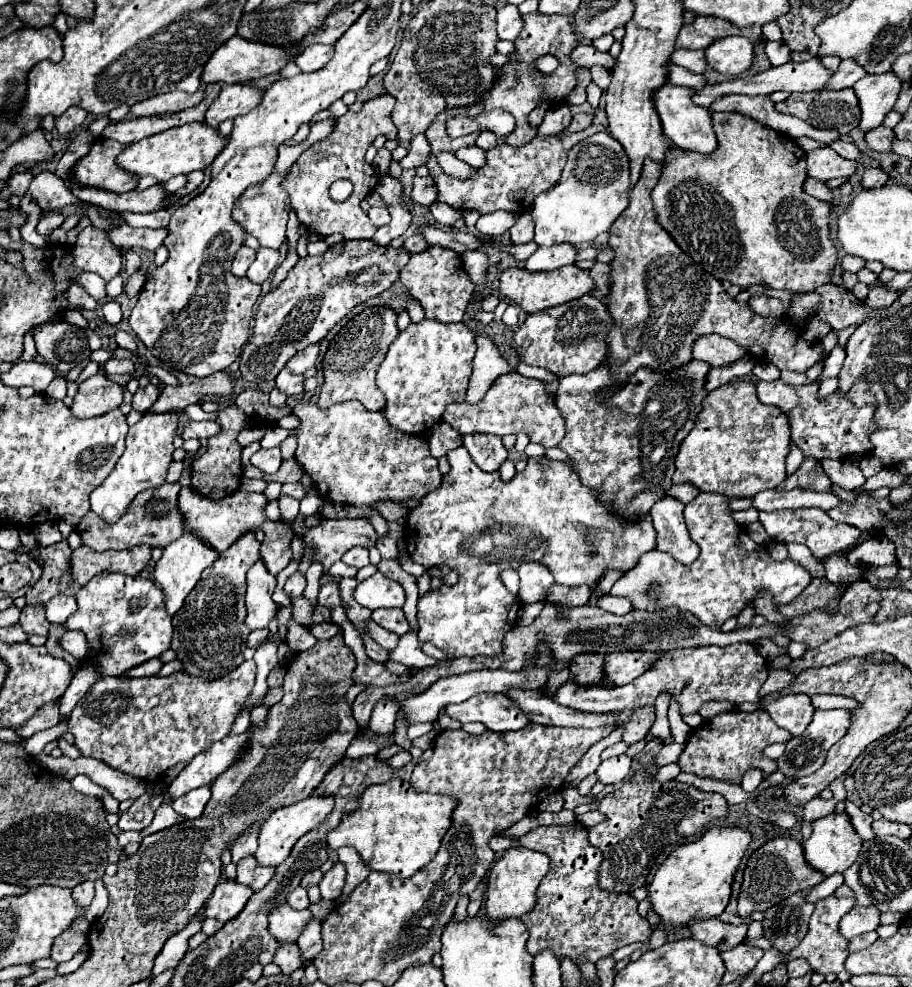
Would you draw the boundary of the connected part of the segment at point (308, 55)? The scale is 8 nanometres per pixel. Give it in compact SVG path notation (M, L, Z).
M312 45L302 51L302 55L296 59L296 65L302 69L302 73L312 73L322 69L334 55L334 45Z

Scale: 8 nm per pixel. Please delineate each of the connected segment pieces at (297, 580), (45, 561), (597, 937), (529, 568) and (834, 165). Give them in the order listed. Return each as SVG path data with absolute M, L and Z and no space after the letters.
M296 571L296 573L286 581L286 585L284 585L284 591L286 591L286 595L288 595L290 599L300 597L300 595L304 593L304 589L306 589L306 577L300 575L298 571Z
M66 539L56 545L36 547L36 557L42 563L42 577L34 587L26 591L26 603L30 605L46 605L56 595L76 595L80 589L78 583L72 583L68 557L72 549Z
M564 825L564 827L536 827L522 835L520 847L546 853L550 857L550 871L542 879L538 887L538 903L530 913L526 913L521 920L526 925L530 937L526 943L526 951L530 955L538 955L544 949L552 951L558 961L564 957L572 959L574 965L580 965L584 961L596 963L608 955L612 955L616 949L630 945L630 943L648 943L652 935L652 927L648 919L644 919L638 913L638 901L630 893L608 893L598 887L598 867L602 863L602 851L588 841L588 829L584 825Z
M540 563L520 565L518 575L520 575L520 593L518 593L518 597L524 605L544 601L544 595L554 585L552 573Z
M828 145L810 151L806 161L808 161L808 177L814 177L818 181L828 181L834 177L850 177L856 173L856 167L860 165L858 161L848 161L840 157Z

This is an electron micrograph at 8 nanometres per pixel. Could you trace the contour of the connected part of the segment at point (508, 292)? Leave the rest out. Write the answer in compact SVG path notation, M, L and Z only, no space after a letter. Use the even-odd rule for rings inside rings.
M568 265L558 271L542 271L542 273L532 273L532 271L526 271L524 267L512 267L500 273L500 295L520 305L526 313L536 313L536 311L572 301L590 291L592 291L592 279L588 271L578 269L576 265Z

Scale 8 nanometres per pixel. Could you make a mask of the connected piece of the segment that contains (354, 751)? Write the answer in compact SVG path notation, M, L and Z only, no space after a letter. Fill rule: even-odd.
M352 739L348 749L346 749L346 755L348 757L362 757L362 755L372 755L372 753L379 751L380 747L376 743L364 741L364 739Z

